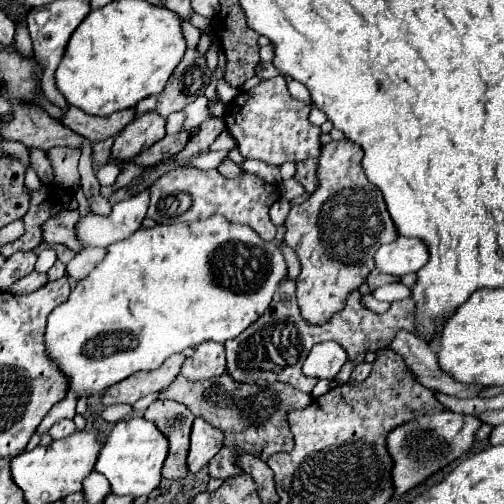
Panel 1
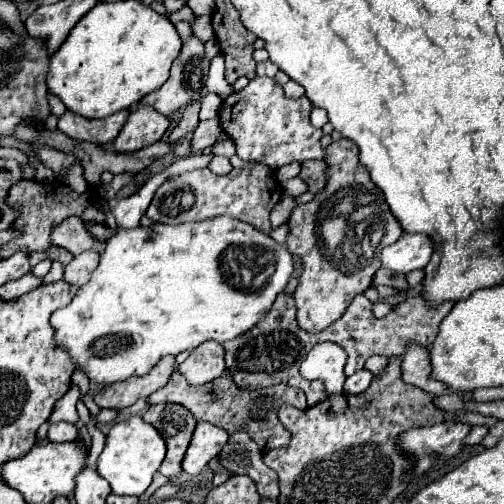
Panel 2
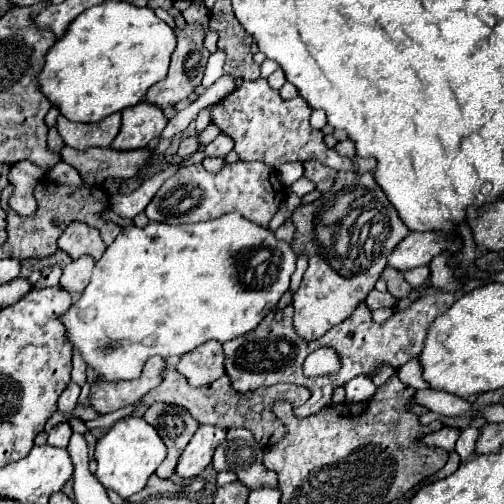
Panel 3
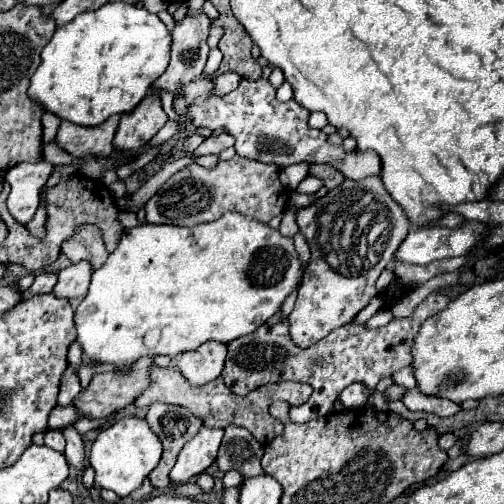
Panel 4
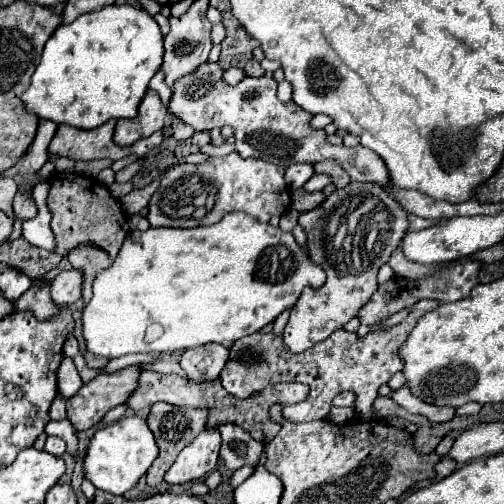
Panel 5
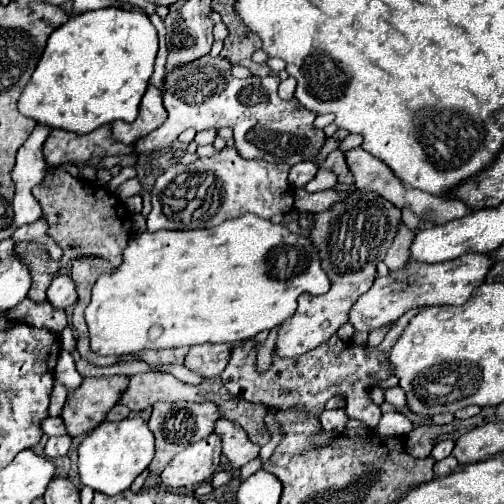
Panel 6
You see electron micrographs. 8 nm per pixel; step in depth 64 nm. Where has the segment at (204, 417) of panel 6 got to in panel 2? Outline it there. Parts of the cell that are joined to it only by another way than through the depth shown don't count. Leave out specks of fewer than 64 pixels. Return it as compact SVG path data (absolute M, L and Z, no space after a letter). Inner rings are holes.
M154 404L146 410L144 420L152 424L164 438L168 452L160 466L160 474L178 476L184 452L190 444L192 432L196 428L196 418L180 404Z

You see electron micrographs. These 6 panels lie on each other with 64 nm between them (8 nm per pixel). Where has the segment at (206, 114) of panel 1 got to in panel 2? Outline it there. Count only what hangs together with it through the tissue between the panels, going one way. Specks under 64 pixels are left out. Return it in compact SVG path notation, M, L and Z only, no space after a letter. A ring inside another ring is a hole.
M194 101L184 107L183 117L178 126L172 131L168 138L168 142L173 143L184 135L190 133L192 129L196 128L199 124L199 111L201 108L200 102Z

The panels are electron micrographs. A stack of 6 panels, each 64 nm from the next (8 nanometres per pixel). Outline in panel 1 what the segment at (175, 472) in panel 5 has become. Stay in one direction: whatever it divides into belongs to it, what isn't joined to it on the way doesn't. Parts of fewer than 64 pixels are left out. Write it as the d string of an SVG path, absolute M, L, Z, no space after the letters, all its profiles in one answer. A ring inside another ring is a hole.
M196 418L192 426L192 436L190 436L190 450L188 450L188 470L198 472L204 468L224 446L224 434L210 426L206 420Z

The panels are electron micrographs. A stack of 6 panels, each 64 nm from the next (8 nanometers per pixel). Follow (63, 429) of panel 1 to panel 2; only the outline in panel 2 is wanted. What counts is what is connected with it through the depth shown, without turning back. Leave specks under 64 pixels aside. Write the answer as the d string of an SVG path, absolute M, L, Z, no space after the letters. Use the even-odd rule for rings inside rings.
M54 422L48 430L50 442L72 442L78 436L78 430L68 422Z

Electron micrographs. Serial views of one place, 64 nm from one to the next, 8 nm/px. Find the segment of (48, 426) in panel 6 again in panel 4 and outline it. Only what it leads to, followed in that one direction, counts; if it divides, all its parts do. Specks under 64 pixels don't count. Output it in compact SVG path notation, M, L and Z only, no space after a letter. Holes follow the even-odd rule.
M68 424L64 428L60 428L60 432L64 434L66 438L66 450L64 450L64 456L68 460L70 466L82 470L82 460L84 460L84 444L82 444L82 438L78 434L78 430L74 428L74 424Z

